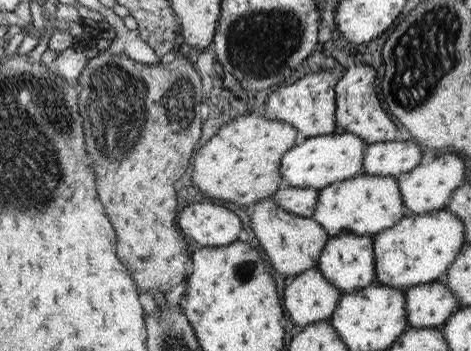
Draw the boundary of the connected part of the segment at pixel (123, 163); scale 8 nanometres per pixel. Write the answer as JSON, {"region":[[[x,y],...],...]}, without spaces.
{"region":[[[111,48],[104,49],[104,51],[98,52],[98,54],[87,60],[84,68],[80,71],[77,78],[80,85],[80,92],[78,95],[77,105],[80,118],[83,120],[84,140],[86,140],[86,150],[88,150],[88,156],[92,158],[92,164],[94,164],[94,170],[96,170],[96,194],[98,194],[98,200],[102,202],[104,210],[106,210],[106,216],[108,216],[108,222],[116,236],[115,252],[118,254],[118,262],[128,269],[128,274],[133,278],[135,285],[137,286],[137,292],[144,290],[146,294],[150,294],[153,297],[164,297],[166,292],[172,287],[178,286],[183,278],[186,276],[184,271],[184,264],[188,260],[186,248],[186,240],[184,235],[180,234],[176,226],[177,212],[176,212],[176,191],[172,184],[176,180],[180,179],[186,169],[188,169],[188,162],[190,162],[190,156],[194,152],[194,144],[198,142],[200,138],[200,124],[202,124],[202,116],[200,116],[200,110],[202,110],[203,94],[200,90],[200,78],[202,78],[197,70],[190,66],[190,62],[186,60],[184,50],[178,49],[175,53],[175,57],[171,62],[160,63],[159,61],[152,66],[147,64],[140,64],[140,62],[134,62],[130,60],[126,55],[119,55]]]}

